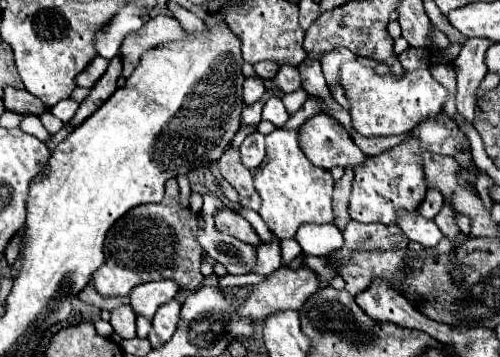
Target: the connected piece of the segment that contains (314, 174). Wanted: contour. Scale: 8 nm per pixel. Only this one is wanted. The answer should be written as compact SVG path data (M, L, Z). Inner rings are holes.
M276 128L266 136L266 158L256 168L254 188L262 198L258 214L266 226L280 238L294 238L302 224L330 224L334 222L332 192L334 178L330 170L314 166L298 146L298 130Z

